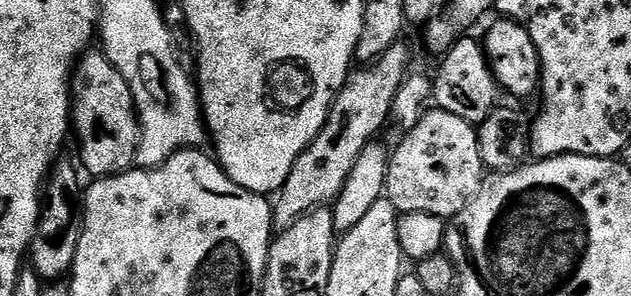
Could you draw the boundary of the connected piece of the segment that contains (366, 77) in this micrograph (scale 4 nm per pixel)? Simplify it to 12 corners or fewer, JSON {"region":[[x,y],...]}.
{"region":[[408,50],[349,73],[275,195],[292,226],[335,203],[392,118]]}

